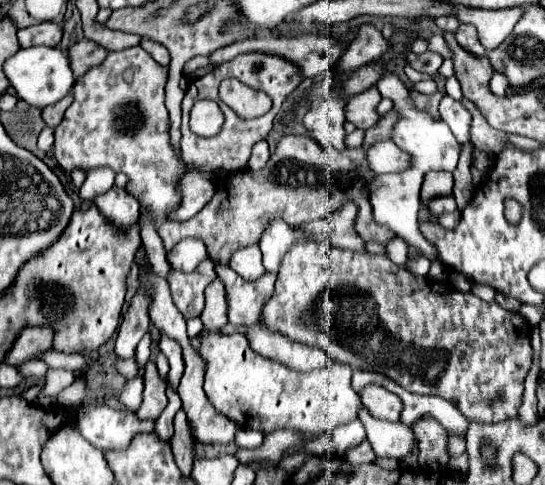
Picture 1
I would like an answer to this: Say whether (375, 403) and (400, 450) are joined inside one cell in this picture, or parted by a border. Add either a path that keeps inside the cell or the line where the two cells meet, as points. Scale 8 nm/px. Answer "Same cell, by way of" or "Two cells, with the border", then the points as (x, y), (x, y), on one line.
Two cells, with the border (362, 405), (365, 408), (367, 408), (369, 414), (371, 414), (373, 418), (378, 418), (379, 420), (396, 423), (401, 421)

